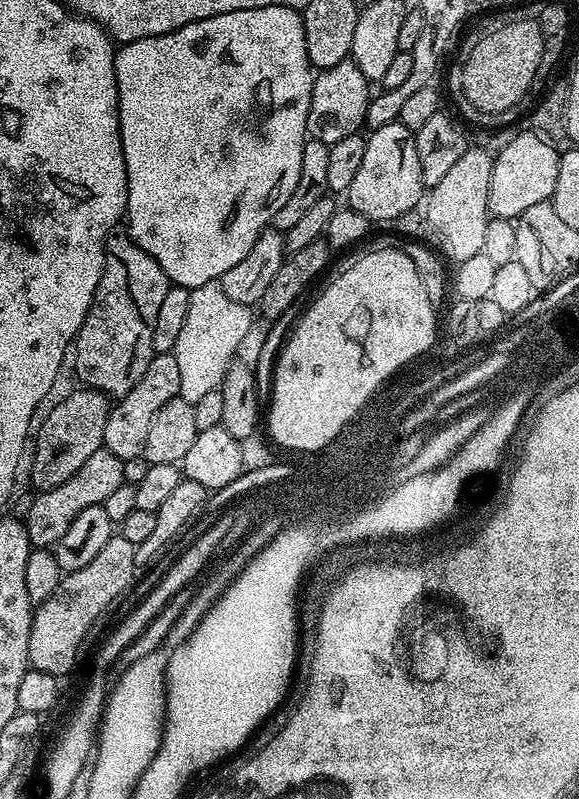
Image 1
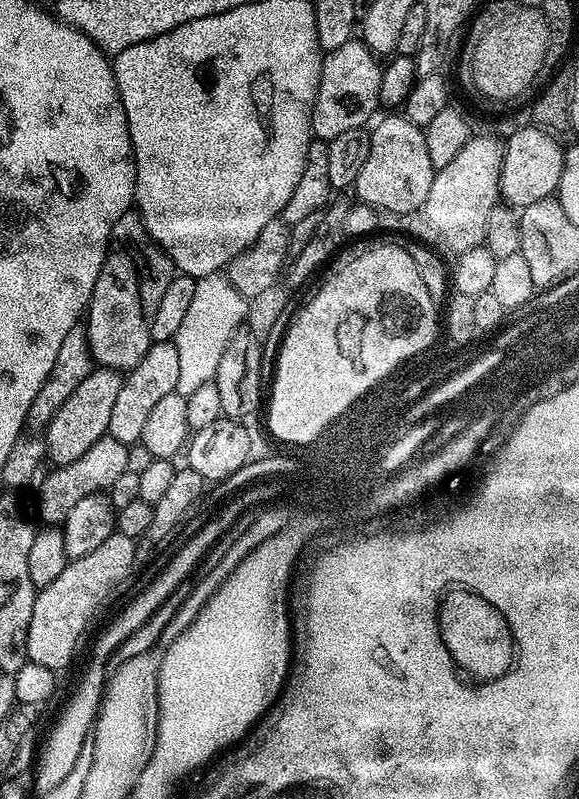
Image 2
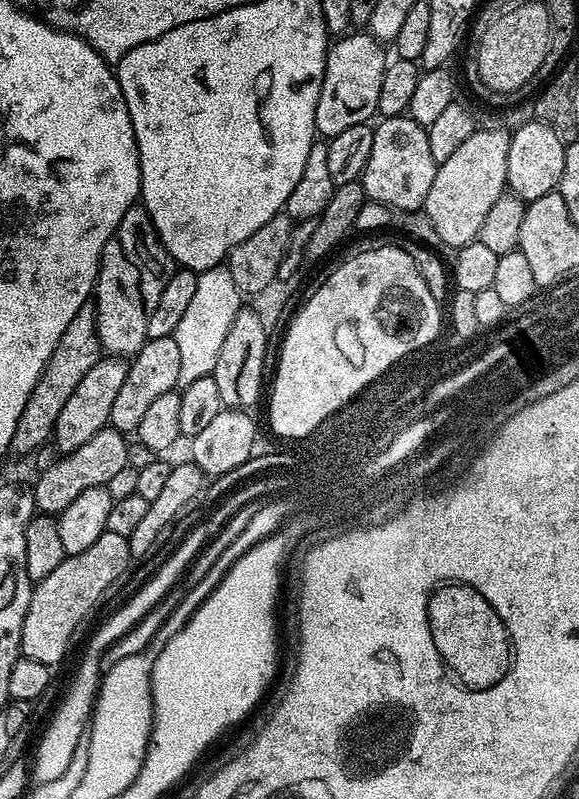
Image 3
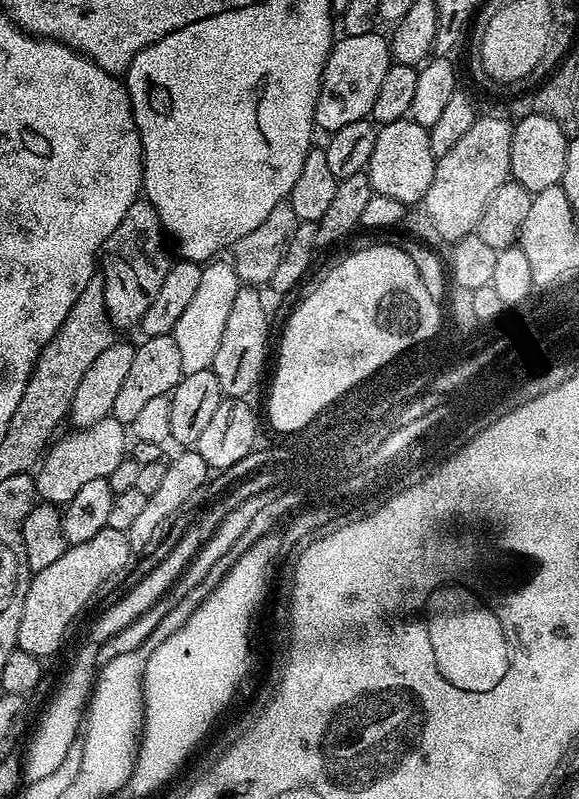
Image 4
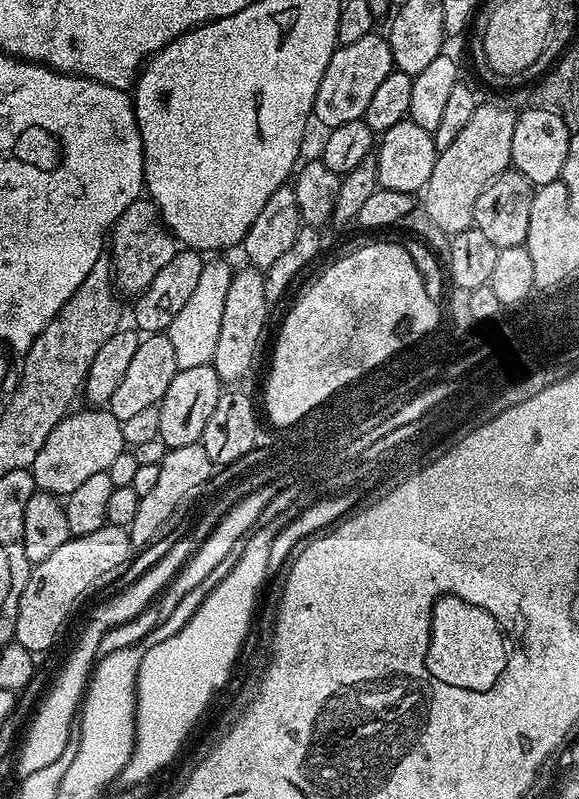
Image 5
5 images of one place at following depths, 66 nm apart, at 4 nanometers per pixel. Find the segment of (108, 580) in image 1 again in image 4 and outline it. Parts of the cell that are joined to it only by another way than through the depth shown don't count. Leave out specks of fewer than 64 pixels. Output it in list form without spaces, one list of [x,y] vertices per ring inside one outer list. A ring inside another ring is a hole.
[[[106,527],[90,542],[69,546],[46,570],[38,570],[28,581],[26,602],[22,606],[22,622],[18,622],[19,651],[41,658],[52,656],[64,644],[68,627],[80,616],[80,611],[100,592],[107,580],[112,580],[133,559],[128,533]]]

